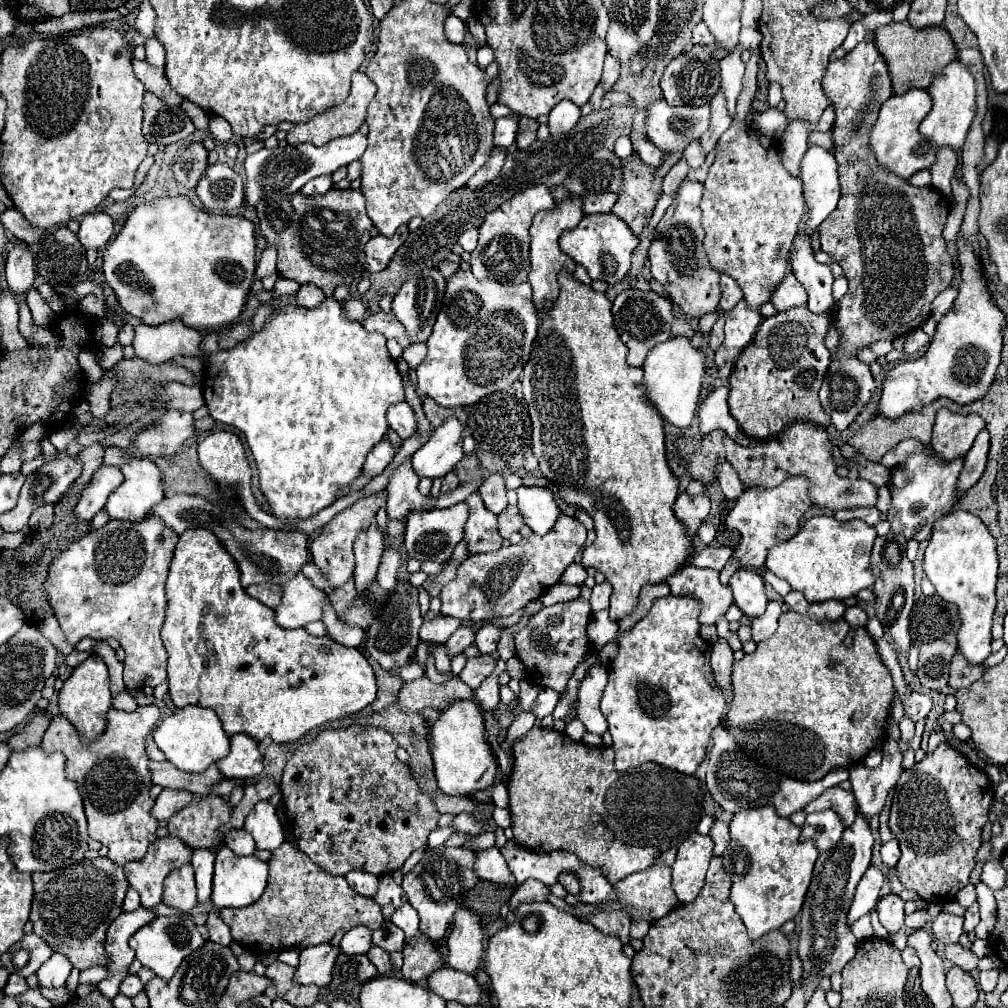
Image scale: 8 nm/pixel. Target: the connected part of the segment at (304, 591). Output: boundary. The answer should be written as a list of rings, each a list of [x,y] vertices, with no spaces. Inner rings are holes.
[[[298,572],[298,576],[282,584],[282,602],[276,608],[276,624],[286,630],[304,628],[306,624],[320,620],[322,604],[324,592],[314,588],[312,582]]]

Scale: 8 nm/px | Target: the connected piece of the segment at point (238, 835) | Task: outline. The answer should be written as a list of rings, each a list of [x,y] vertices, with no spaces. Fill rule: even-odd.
[[[232,830],[232,832],[228,832],[228,836],[224,836],[224,844],[236,856],[252,856],[254,850],[256,850],[252,836],[248,836],[248,832],[244,832],[244,830]]]

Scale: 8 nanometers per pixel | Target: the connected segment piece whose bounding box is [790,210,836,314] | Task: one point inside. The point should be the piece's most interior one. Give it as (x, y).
(817, 279)

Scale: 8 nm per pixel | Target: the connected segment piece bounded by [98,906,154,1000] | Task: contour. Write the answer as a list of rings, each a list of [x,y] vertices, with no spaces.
[[[138,908],[134,912],[122,912],[108,928],[106,932],[106,944],[104,950],[108,954],[108,976],[98,984],[98,990],[108,996],[110,1000],[118,994],[122,980],[128,976],[128,966],[134,960],[134,952],[128,946],[130,936],[142,928],[144,924],[148,924],[154,918],[152,910],[148,908]]]

